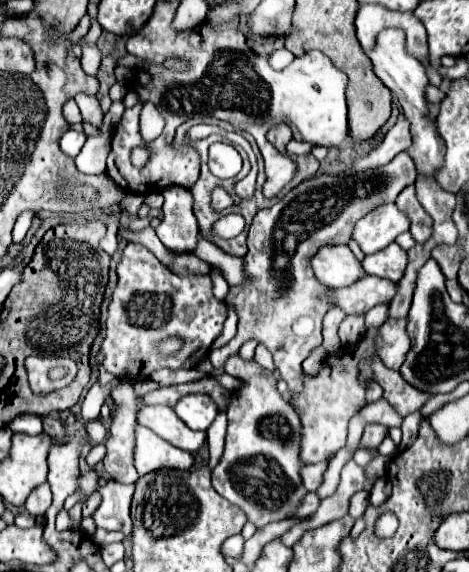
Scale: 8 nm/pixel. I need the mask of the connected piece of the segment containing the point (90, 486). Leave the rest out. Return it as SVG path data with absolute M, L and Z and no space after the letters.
M90 470L88 474L78 478L78 484L80 484L78 490L82 490L82 492L94 492L98 488L98 474L94 470Z

